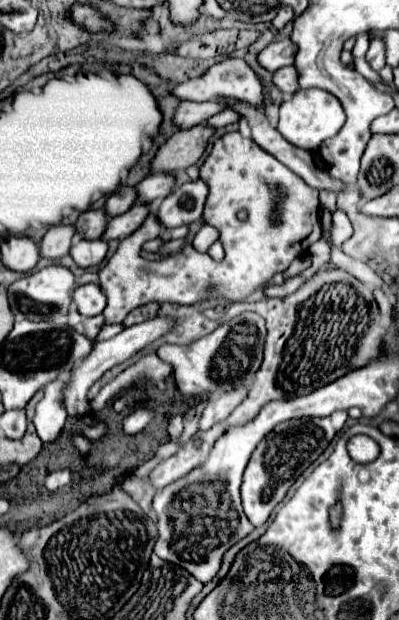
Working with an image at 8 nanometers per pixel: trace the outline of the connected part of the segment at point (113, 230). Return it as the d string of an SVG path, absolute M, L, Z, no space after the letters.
M135 204L125 214L117 216L117 218L109 218L105 234L101 236L101 240L109 242L109 240L115 240L115 238L125 238L125 236L133 234L143 224L143 220L147 218L149 210L151 208L147 204L139 204L139 206Z

